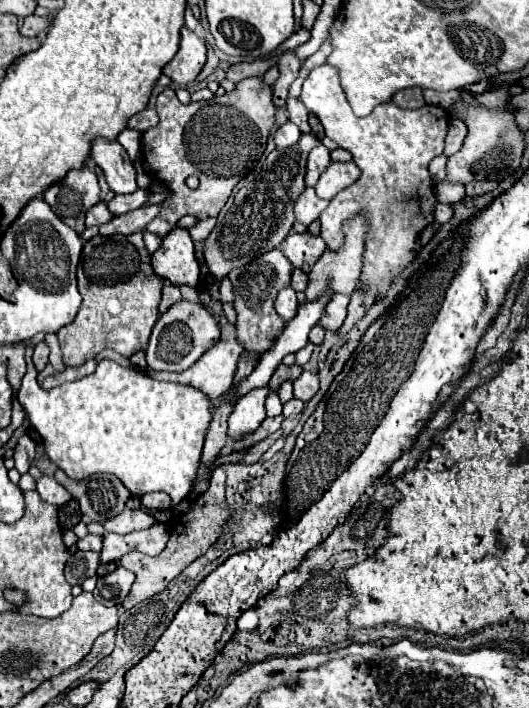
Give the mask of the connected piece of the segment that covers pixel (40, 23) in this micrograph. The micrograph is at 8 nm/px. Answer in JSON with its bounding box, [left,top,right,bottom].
[19,16,49,36]

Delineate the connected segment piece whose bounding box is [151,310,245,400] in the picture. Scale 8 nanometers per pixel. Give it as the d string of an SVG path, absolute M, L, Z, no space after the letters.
M209 310L213 314L213 318L217 320L219 328L221 328L221 338L219 342L209 348L209 352L205 352L205 356L201 356L201 360L197 360L197 364L193 364L193 368L185 370L185 372L151 372L153 378L157 380L165 380L165 382L175 382L175 384L185 384L185 386L193 386L197 390L201 390L209 400L215 400L217 396L225 394L233 382L233 376L235 376L235 368L237 368L237 360L239 356L243 354L243 346L239 344L237 340L237 328L235 324L229 324L227 318L223 314L215 314L215 310Z

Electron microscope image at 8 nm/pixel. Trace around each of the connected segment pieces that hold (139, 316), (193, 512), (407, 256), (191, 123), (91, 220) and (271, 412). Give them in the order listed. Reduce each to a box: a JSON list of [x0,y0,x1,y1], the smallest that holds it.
[[57,232,163,366],[121,466,231,610],[301,64,449,300],[141,76,275,238],[85,202,115,226],[267,392,283,418]]

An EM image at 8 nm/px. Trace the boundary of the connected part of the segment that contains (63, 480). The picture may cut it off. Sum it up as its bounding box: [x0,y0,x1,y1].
[55,470,131,524]

